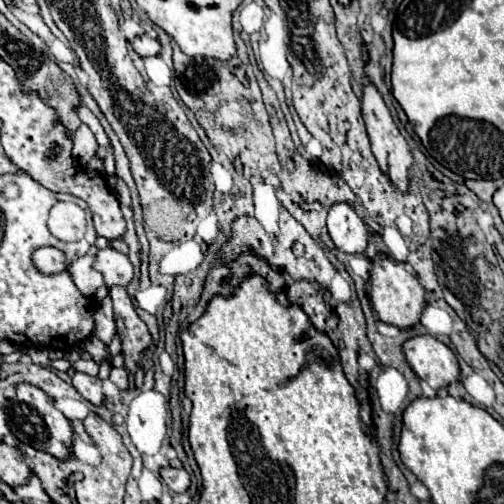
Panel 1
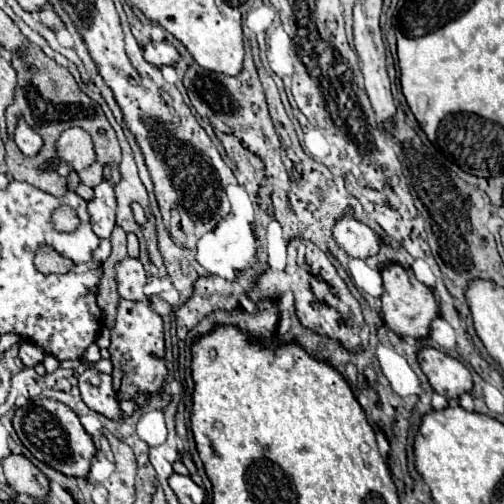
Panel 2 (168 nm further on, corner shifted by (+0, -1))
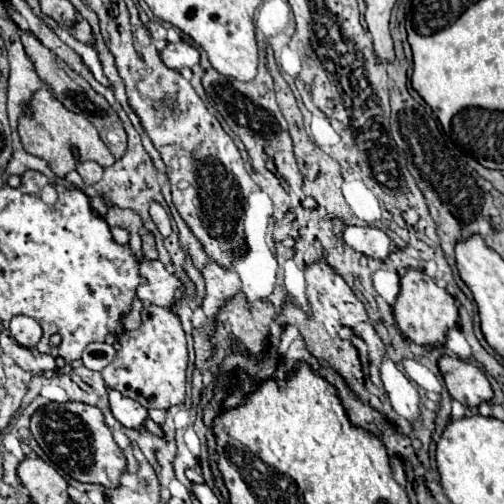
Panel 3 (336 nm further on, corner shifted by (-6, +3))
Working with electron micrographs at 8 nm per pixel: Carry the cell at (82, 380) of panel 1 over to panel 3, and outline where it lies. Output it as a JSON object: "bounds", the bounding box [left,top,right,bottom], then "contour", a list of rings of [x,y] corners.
{"bounds":[110,391,148,429],"contour":[[[110,391],[110,407],[114,417],[126,427],[126,429],[142,429],[148,419],[148,409],[138,405],[138,401],[122,397],[118,391]]]}

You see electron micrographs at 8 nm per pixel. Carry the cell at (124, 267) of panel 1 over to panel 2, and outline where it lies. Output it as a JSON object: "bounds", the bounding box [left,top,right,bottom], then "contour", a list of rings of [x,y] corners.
{"bounds":[116,257,148,301],"contour":[[[126,257],[124,261],[116,263],[116,285],[122,299],[130,301],[148,301],[142,287],[146,285],[146,273],[138,259]]]}

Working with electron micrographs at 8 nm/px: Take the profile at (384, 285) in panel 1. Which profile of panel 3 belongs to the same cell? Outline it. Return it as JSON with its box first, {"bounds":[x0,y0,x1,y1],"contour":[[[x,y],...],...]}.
{"bounds":[394,269,458,347],"contour":[[[408,269],[400,277],[400,295],[394,303],[394,319],[402,335],[412,339],[416,345],[440,347],[444,345],[448,331],[458,325],[458,307],[454,297],[446,289],[438,287],[434,279],[422,271]]]}

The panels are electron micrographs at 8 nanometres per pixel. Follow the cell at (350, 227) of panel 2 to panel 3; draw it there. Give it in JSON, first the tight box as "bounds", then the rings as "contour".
{"bounds":[344,225,392,261],"contour":[[[350,225],[344,231],[344,241],[354,251],[358,251],[358,253],[362,253],[366,257],[378,259],[378,261],[384,261],[390,255],[390,243],[392,241],[384,231],[380,231],[376,227]]]}

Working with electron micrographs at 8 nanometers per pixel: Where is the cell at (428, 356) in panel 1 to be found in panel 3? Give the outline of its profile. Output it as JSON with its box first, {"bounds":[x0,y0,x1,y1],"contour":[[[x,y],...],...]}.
{"bounds":[438,355,494,409],"contour":[[[444,355],[438,367],[446,381],[448,393],[452,395],[452,399],[460,401],[462,405],[470,409],[478,409],[482,401],[490,401],[494,397],[490,381],[476,365]]]}

